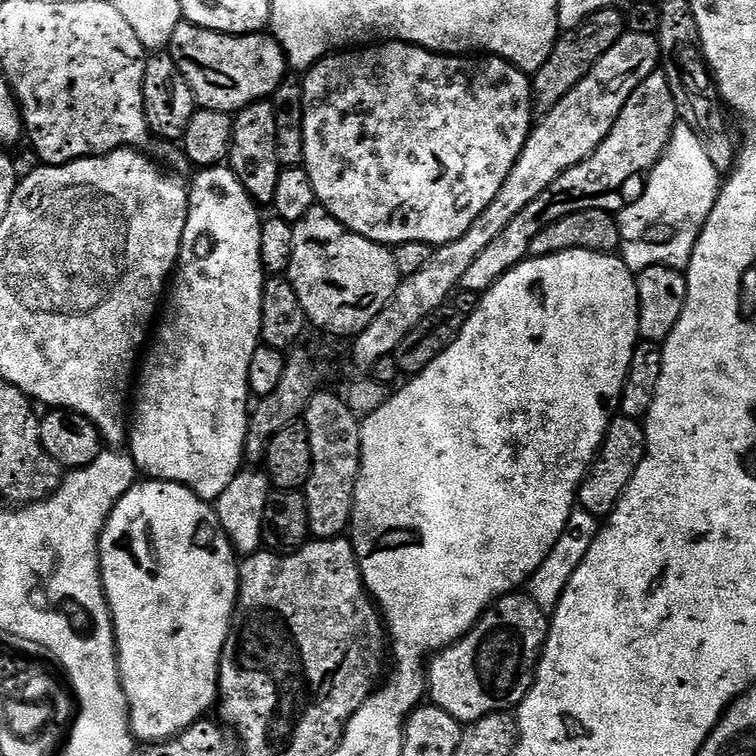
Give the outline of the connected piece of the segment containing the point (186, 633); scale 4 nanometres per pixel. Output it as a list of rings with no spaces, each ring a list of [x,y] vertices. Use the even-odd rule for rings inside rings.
[[[149,480],[133,484],[127,494],[112,508],[104,531],[100,534],[100,580],[104,584],[104,596],[112,612],[112,629],[116,631],[116,658],[120,661],[120,681],[128,699],[128,716],[132,719],[132,735],[140,742],[159,742],[170,740],[192,724],[198,723],[213,711],[218,700],[220,682],[220,655],[228,632],[232,628],[232,616],[236,613],[236,595],[240,589],[240,570],[238,556],[222,529],[216,509],[201,496],[195,496],[186,486]]]

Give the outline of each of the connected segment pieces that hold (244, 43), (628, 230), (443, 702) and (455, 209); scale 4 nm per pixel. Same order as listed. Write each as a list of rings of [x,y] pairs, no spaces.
[[[181,22],[178,30],[174,30],[174,38],[168,43],[167,51],[172,53],[178,70],[182,70],[190,90],[196,95],[197,105],[210,110],[235,114],[248,104],[271,97],[277,86],[286,79],[284,52],[271,34],[227,36],[225,32],[211,32],[196,24]]]
[[[677,122],[674,126],[674,130],[670,134],[670,142],[666,146],[666,150],[662,154],[662,158],[655,164],[652,171],[649,172],[646,177],[644,193],[642,193],[642,195],[640,195],[633,204],[626,206],[618,213],[618,223],[620,226],[620,246],[618,252],[624,261],[624,265],[626,265],[626,267],[634,273],[646,270],[650,266],[658,266],[659,264],[681,270],[687,269],[690,258],[696,253],[696,243],[702,234],[702,230],[706,226],[706,218],[710,218],[710,210],[714,210],[716,199],[720,196],[721,187],[722,173],[718,170],[714,170],[714,166],[710,163],[710,157],[706,155],[706,150],[702,150],[702,142],[698,142],[697,136],[694,135],[694,130],[690,130],[690,126]]]
[[[501,596],[480,615],[480,621],[462,639],[456,640],[449,648],[444,648],[431,657],[426,668],[426,692],[430,700],[432,696],[431,703],[446,710],[446,714],[450,714],[464,726],[486,718],[486,714],[519,709],[532,685],[536,662],[548,637],[549,623],[545,609],[535,604],[531,596]]]
[[[376,42],[371,46],[364,46],[356,51],[344,50],[339,54],[325,56],[313,68],[307,69],[305,76],[308,77],[303,77],[302,80],[304,86],[304,162],[302,167],[310,174],[310,182],[314,182],[314,194],[316,195],[319,207],[325,208],[337,222],[344,225],[345,228],[348,228],[354,234],[358,234],[367,240],[373,240],[375,244],[395,246],[397,244],[405,244],[406,242],[422,242],[423,244],[439,246],[462,238],[462,234],[466,234],[466,230],[470,230],[470,226],[474,226],[474,222],[480,217],[482,210],[486,210],[486,206],[490,206],[490,202],[494,202],[494,198],[498,198],[498,190],[502,190],[502,182],[506,182],[510,170],[514,170],[514,162],[518,162],[518,158],[528,141],[528,133],[534,127],[534,116],[532,120],[534,101],[532,99],[532,82],[529,73],[524,72],[521,68],[515,68],[509,60],[504,60],[501,56],[490,56],[487,54],[445,54],[443,52],[431,52],[425,48],[417,48],[414,44]]]

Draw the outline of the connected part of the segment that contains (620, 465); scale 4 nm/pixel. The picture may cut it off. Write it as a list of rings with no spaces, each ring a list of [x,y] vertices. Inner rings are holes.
[[[615,415],[606,430],[600,450],[592,461],[592,467],[584,475],[578,493],[579,507],[586,509],[597,518],[607,518],[616,508],[620,495],[626,490],[630,478],[634,478],[634,470],[644,461],[646,450],[646,434],[644,425],[639,420],[631,420],[628,416]]]

